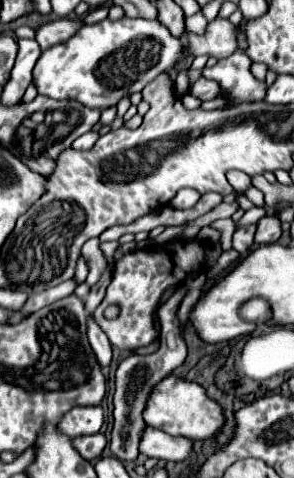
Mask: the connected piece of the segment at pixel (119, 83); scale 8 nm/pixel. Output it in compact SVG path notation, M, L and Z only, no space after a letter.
M124 16L116 22L106 18L92 26L84 24L68 42L42 52L34 68L34 82L38 94L56 100L72 98L88 108L104 110L116 106L132 92L142 92L148 82L172 70L182 62L182 52L186 52L182 38L172 36L156 18L142 20Z

